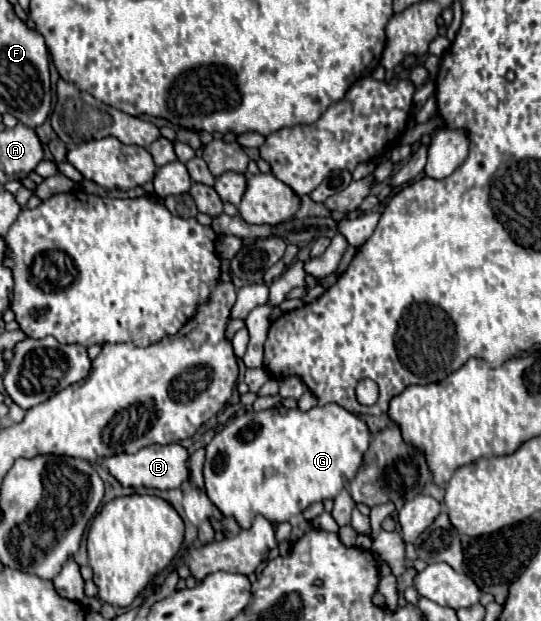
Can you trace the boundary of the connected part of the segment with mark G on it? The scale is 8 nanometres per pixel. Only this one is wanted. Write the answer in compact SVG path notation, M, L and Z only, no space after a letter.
M338 404L314 406L308 412L270 408L262 412L246 412L236 416L232 424L224 426L206 446L204 482L210 502L226 518L234 518L242 530L252 526L256 514L272 524L290 522L300 516L310 504L334 498L356 474L362 464L362 454L370 442L368 426L356 414L340 408Z

